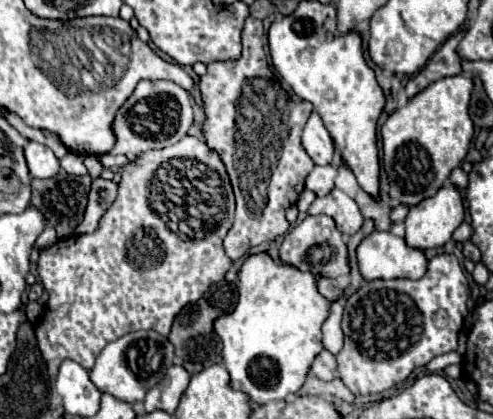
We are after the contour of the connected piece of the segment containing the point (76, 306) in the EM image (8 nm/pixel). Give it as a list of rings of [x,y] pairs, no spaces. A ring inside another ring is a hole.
[[[184,136],[168,148],[144,152],[128,162],[122,168],[118,196],[104,212],[98,230],[58,240],[54,246],[44,248],[38,258],[36,270],[50,298],[36,326],[36,340],[50,374],[56,376],[66,358],[90,370],[104,346],[128,332],[156,330],[168,336],[176,314],[188,302],[200,300],[212,284],[224,280],[226,270],[232,266],[232,260],[224,252],[223,239],[233,224],[235,206],[234,193],[220,156],[200,138]],[[170,158],[202,160],[210,164],[222,180],[227,198],[224,217],[220,226],[204,240],[182,242],[150,208],[148,184],[158,166]],[[158,232],[166,232],[166,244]]]

